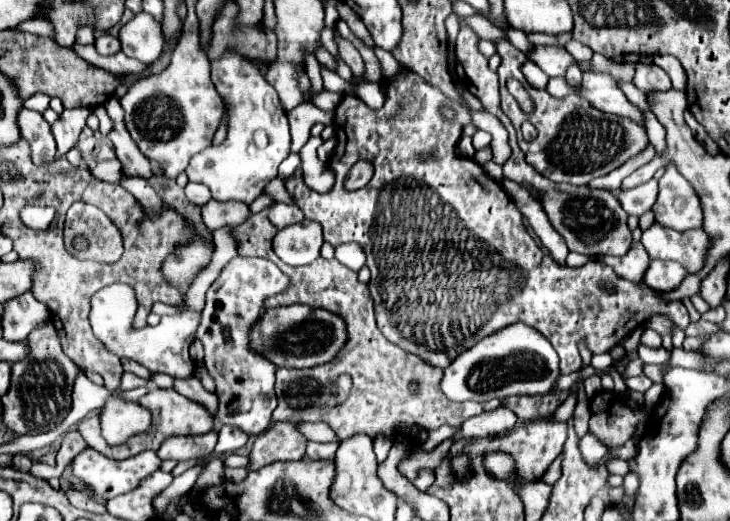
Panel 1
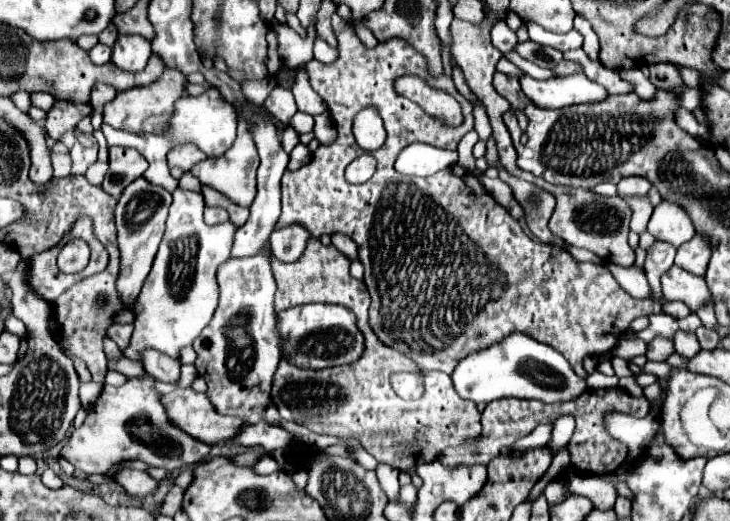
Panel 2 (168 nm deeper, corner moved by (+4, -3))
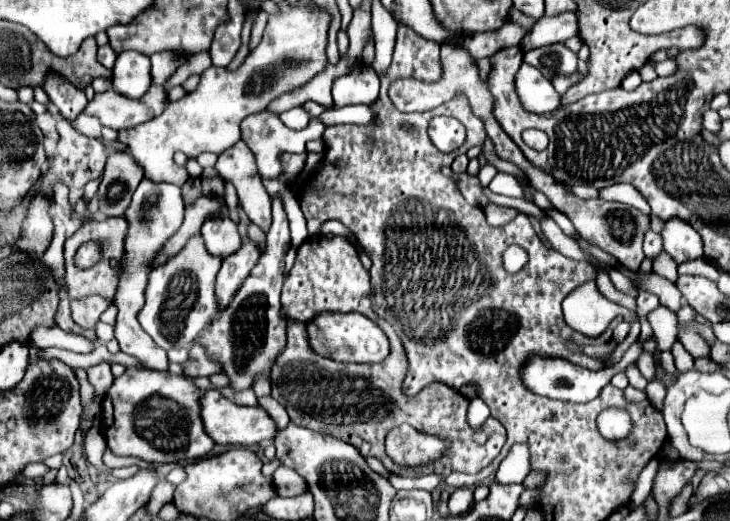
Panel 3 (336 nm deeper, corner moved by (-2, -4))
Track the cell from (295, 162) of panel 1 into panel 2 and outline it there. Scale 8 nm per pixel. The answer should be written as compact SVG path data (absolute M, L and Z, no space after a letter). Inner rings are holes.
M291 125L285 127L285 131L280 133L280 137L283 149L285 149L288 154L290 154L295 145L299 143L299 135L297 135L297 131L295 131Z

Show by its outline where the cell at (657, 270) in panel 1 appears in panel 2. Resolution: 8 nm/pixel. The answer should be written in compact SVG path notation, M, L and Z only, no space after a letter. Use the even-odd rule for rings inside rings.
M671 267L663 277L663 297L667 301L683 301L693 313L701 309L701 305L713 305L713 297L709 297L709 287L703 277L683 271L681 267Z

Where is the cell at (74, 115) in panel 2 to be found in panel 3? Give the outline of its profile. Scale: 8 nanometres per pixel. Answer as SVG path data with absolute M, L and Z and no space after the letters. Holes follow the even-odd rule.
M51 78L51 82L43 84L43 90L47 92L49 100L57 106L59 114L69 122L75 120L87 108L85 92L75 90L75 86L67 86L63 78Z

